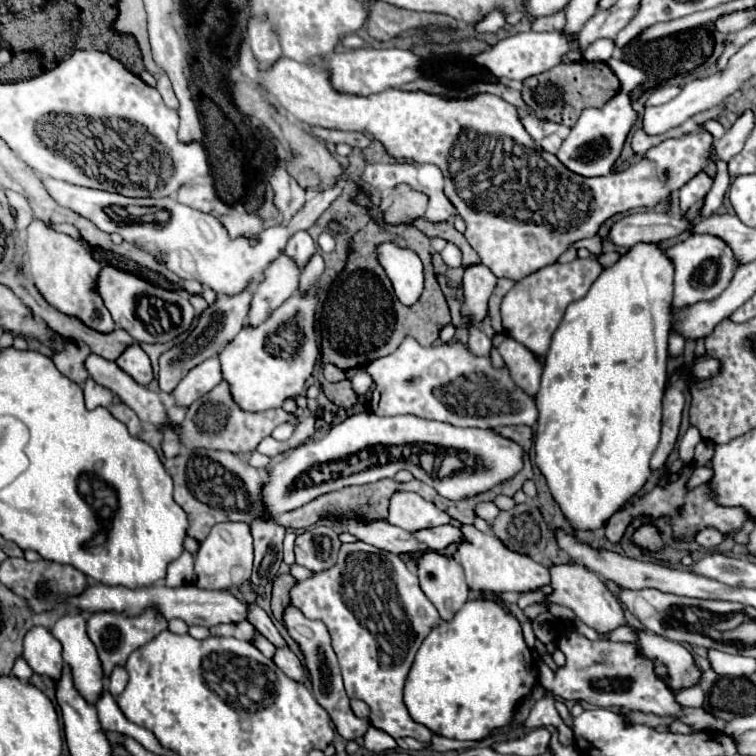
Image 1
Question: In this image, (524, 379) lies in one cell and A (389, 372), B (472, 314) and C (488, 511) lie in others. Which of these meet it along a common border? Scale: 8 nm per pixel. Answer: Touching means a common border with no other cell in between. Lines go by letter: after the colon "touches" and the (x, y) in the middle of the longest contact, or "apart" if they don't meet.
A: touches (515, 384)
B: apart
C: apart

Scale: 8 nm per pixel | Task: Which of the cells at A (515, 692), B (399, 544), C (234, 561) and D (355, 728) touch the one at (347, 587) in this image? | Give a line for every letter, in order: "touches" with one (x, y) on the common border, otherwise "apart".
A: touches (406, 679)
B: touches (378, 548)
C: apart
D: touches (331, 645)

